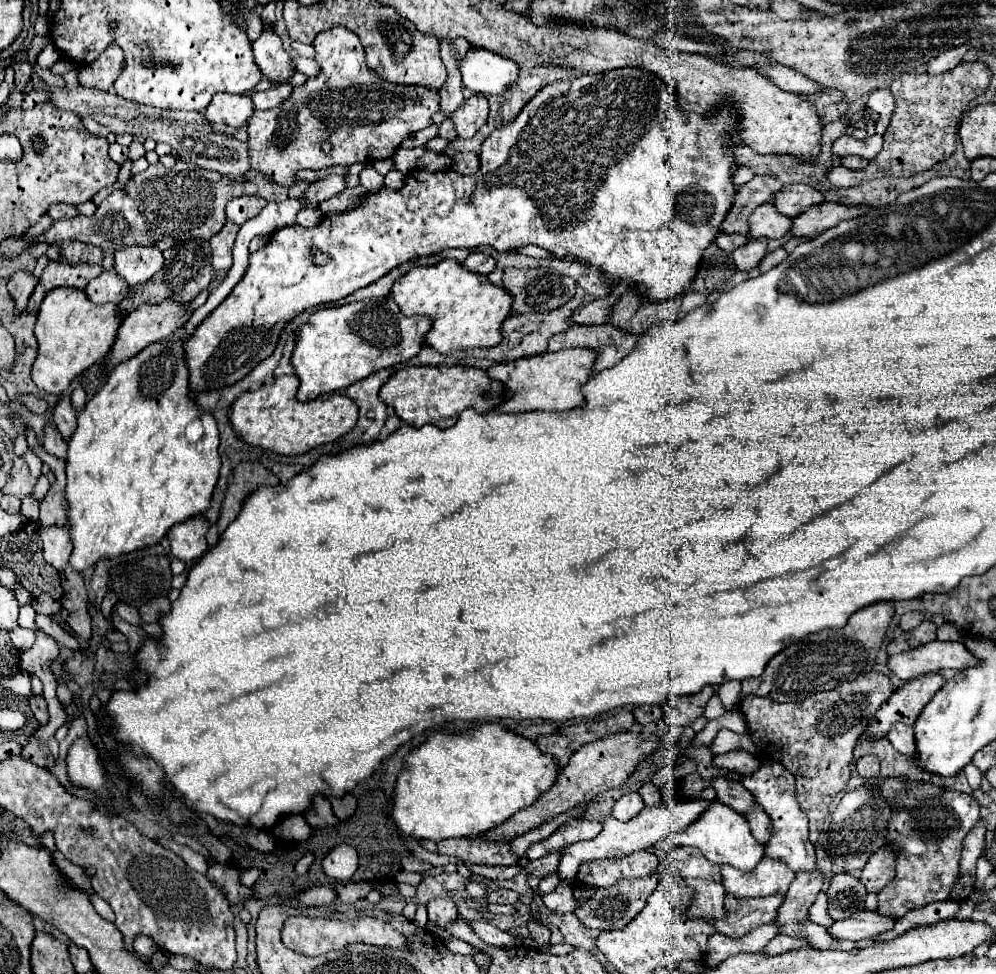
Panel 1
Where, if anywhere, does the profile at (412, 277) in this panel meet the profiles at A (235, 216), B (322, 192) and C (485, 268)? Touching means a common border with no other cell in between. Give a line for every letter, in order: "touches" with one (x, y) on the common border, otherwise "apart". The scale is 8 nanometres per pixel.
A: apart
B: apart
C: touches (472, 271)

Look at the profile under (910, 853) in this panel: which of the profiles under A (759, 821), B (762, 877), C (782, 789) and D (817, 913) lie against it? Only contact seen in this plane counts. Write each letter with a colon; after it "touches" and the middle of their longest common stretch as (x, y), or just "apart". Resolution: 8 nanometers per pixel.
A: apart
B: apart
C: apart
D: apart

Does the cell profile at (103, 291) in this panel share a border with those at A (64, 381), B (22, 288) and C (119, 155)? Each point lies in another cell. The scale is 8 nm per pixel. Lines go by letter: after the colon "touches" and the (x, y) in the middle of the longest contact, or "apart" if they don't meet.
A: touches (98, 303)
B: apart
C: apart

